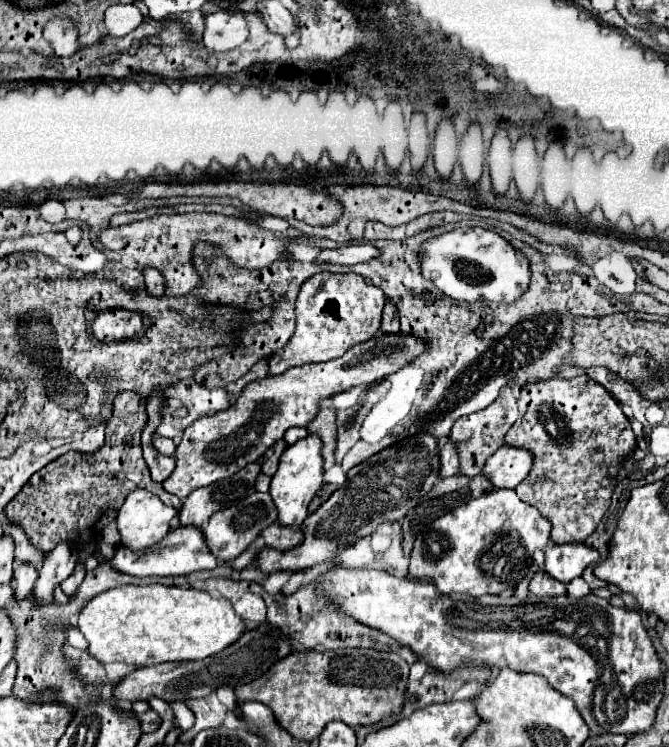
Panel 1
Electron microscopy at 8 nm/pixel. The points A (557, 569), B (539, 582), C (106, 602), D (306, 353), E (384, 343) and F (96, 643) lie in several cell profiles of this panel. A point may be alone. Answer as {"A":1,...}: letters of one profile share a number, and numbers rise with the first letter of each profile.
{"A":1,"B":2,"C":3,"D":4,"E":5,"F":3}

